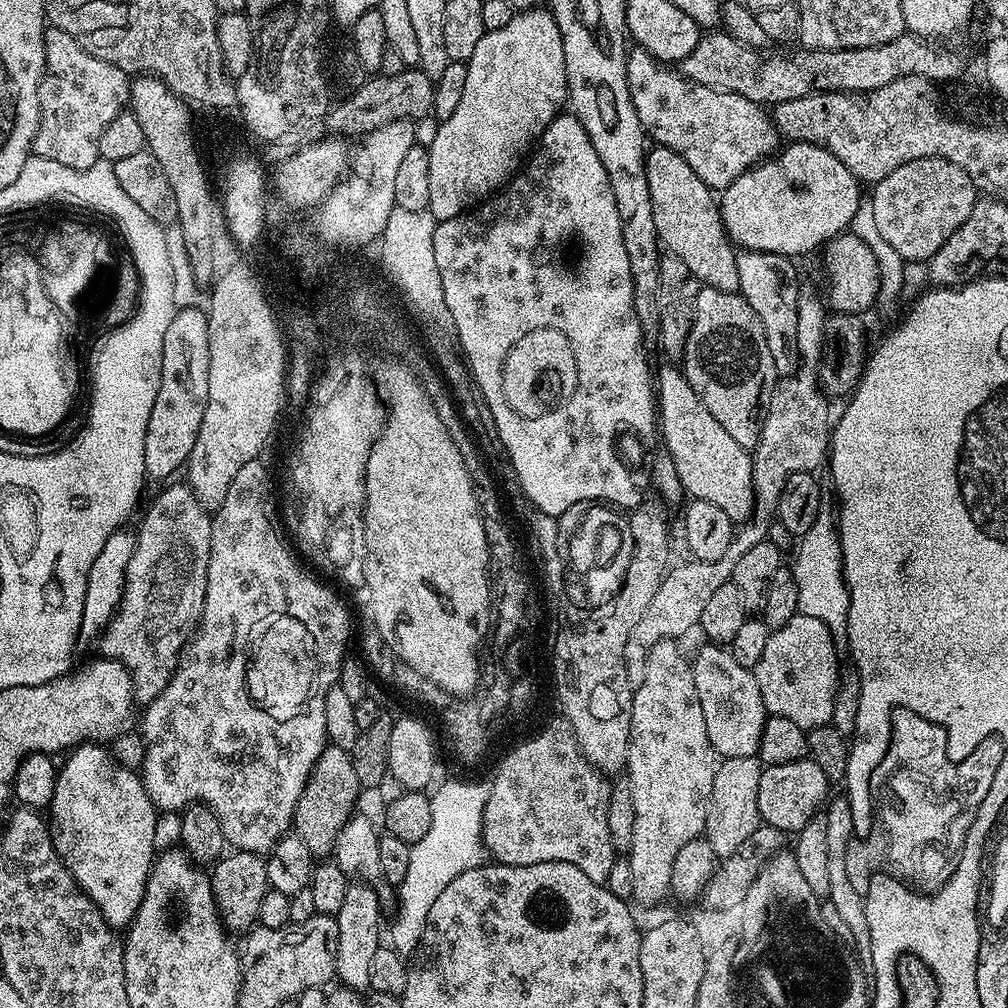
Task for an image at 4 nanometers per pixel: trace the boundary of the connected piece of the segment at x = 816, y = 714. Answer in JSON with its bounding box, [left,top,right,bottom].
[755,615,841,730]

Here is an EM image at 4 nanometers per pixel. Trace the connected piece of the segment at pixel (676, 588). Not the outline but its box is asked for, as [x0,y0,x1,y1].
[624,291,832,689]

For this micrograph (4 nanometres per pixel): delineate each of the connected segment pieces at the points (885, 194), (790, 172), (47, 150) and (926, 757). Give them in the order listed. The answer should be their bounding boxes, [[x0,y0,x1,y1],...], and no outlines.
[[870,157,978,263],[719,142,862,258],[33,27,129,170],[879,744,994,894]]

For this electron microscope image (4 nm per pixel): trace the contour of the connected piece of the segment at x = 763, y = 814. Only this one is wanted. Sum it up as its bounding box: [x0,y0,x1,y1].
[758,758,830,834]

